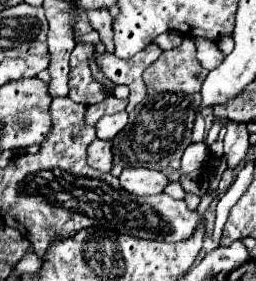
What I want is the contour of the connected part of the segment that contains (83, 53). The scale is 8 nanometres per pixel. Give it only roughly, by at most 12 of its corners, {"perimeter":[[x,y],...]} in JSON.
{"perimeter":[[77,43],[69,59],[69,97],[103,101],[105,87],[93,79],[93,43]]}

